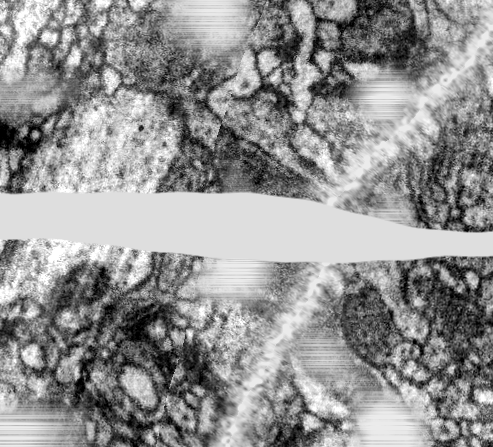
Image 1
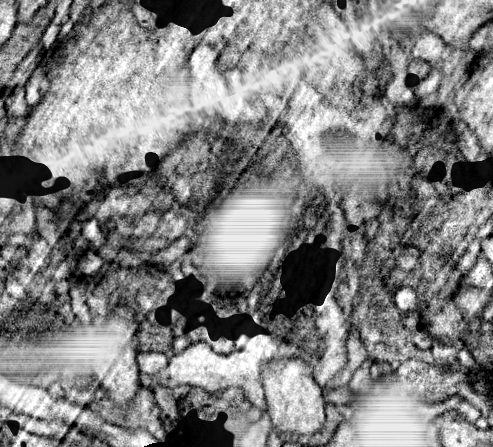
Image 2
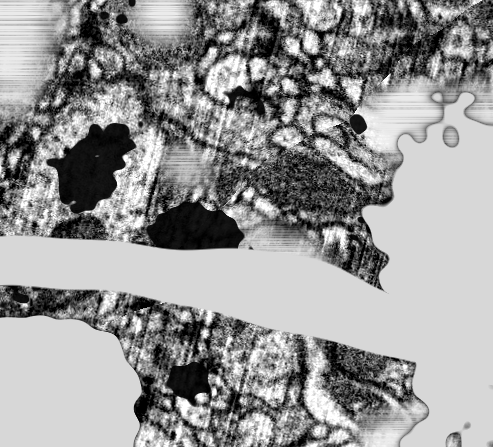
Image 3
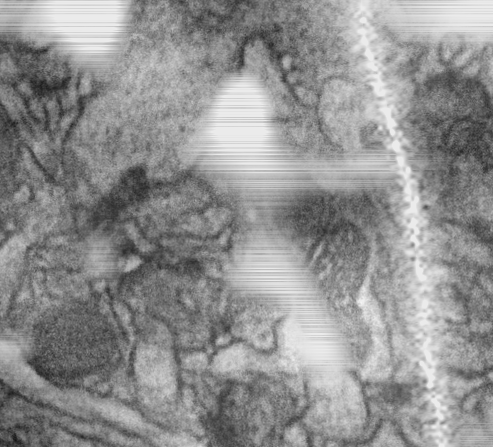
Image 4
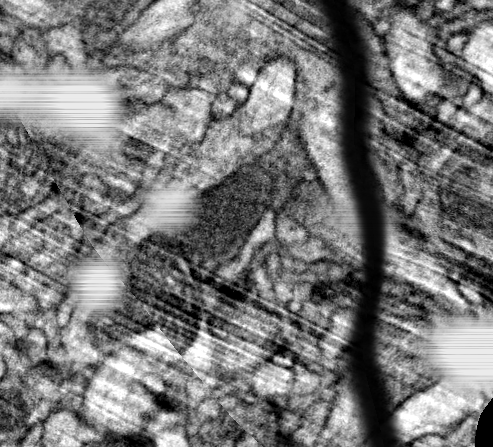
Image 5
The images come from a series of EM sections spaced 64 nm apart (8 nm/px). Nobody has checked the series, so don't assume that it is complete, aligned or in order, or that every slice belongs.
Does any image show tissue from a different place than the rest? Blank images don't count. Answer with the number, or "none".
none

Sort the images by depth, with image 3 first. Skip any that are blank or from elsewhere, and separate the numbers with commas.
3, 1, 5, 4, 2

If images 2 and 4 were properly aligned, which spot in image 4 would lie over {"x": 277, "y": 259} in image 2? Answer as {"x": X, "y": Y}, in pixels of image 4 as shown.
{"x": 316, "y": 255}

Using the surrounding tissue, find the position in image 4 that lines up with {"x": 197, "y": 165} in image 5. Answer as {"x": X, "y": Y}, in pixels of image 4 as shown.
{"x": 321, "y": 151}

